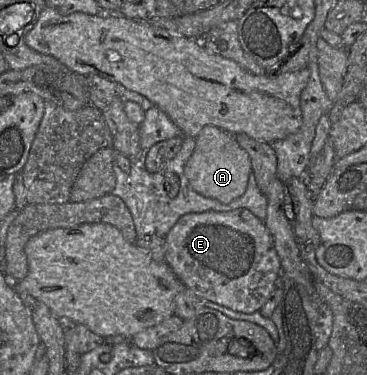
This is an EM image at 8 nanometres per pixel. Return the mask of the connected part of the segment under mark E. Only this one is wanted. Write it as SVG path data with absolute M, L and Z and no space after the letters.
M245 208L181 216L165 237L165 261L184 286L198 297L247 314L259 311L268 299L275 280L282 274L268 229L262 220Z

